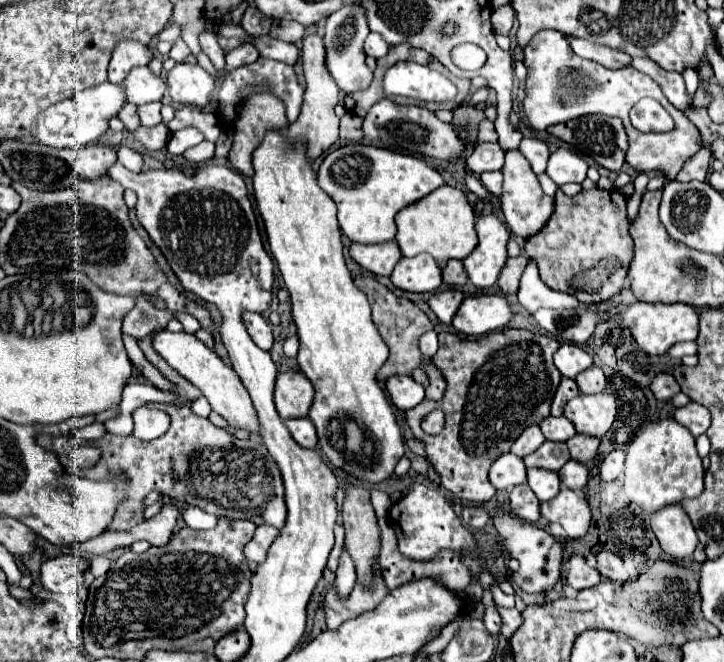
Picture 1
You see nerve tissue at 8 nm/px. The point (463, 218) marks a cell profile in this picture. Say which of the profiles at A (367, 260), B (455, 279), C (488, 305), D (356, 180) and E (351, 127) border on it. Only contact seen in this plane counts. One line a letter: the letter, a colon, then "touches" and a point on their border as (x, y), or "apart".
A: touches (398, 246)
B: touches (452, 258)
C: apart
D: touches (409, 205)
E: apart

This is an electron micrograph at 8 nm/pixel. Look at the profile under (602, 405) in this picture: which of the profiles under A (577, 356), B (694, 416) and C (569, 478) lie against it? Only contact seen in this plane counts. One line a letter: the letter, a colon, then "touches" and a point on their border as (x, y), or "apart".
A: apart
B: apart
C: apart

